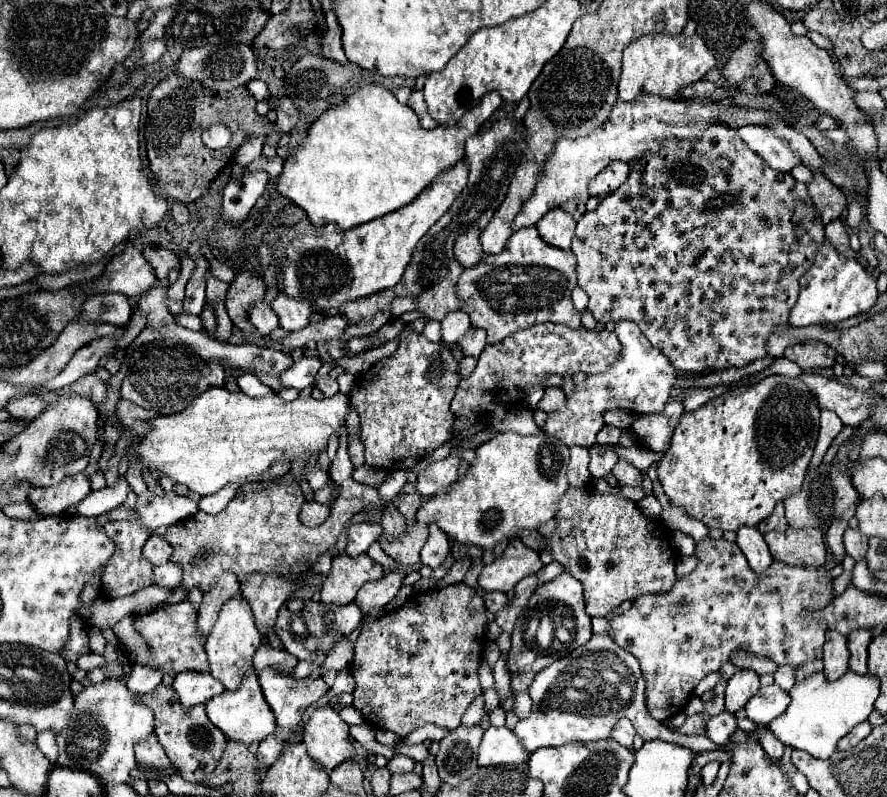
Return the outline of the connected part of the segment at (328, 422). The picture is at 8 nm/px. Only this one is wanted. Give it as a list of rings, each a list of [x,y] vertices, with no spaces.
[[[211,387],[185,411],[149,419],[151,431],[139,437],[135,447],[149,469],[203,497],[229,483],[257,481],[275,461],[293,463],[319,455],[325,451],[329,437],[339,435],[349,411],[349,395],[343,393],[329,399],[297,397],[295,401],[283,401],[277,393],[255,399],[241,391],[229,393],[223,387]]]

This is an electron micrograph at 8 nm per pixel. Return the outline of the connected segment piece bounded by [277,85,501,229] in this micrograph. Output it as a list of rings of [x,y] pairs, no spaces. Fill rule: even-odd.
[[[361,85],[345,103],[327,109],[327,113],[323,113],[311,125],[305,143],[283,165],[277,191],[305,209],[315,227],[321,227],[325,223],[335,223],[339,229],[363,225],[371,219],[383,217],[409,205],[441,171],[461,161],[467,137],[477,133],[477,117],[481,127],[499,105],[501,97],[497,91],[493,91],[481,99],[481,103],[477,105],[479,109],[475,107],[467,111],[455,125],[437,125],[435,129],[423,129],[415,111],[411,111],[411,107],[407,105],[401,105],[389,89],[385,89],[383,85]]]

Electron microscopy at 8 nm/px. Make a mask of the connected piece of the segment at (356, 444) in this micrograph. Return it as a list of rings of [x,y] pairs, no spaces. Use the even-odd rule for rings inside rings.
[[[359,437],[351,439],[351,441],[349,441],[349,457],[351,457],[351,461],[353,461],[355,467],[361,467],[361,465],[365,463],[363,453],[365,453],[365,447],[363,447],[363,443],[359,441]]]

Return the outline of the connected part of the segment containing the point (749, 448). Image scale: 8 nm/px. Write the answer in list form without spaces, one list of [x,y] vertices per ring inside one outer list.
[[[769,375],[769,377],[761,379],[759,383],[747,387],[745,391],[727,391],[727,393],[711,399],[709,403],[701,405],[693,413],[685,413],[671,437],[671,447],[665,451],[665,455],[659,461],[657,475],[659,475],[659,481],[661,481],[663,491],[669,497],[669,501],[673,505],[681,507],[689,517],[703,521],[709,529],[737,531],[741,525],[757,525],[759,521],[767,519],[773,513],[773,507],[777,501],[783,501],[783,499],[799,493],[805,471],[809,467],[809,461],[811,461],[811,455],[815,449],[815,443],[817,443],[817,435],[819,435],[819,407],[813,401],[811,393],[803,387],[803,383],[799,379],[791,379],[791,377],[783,377],[783,375]]]

